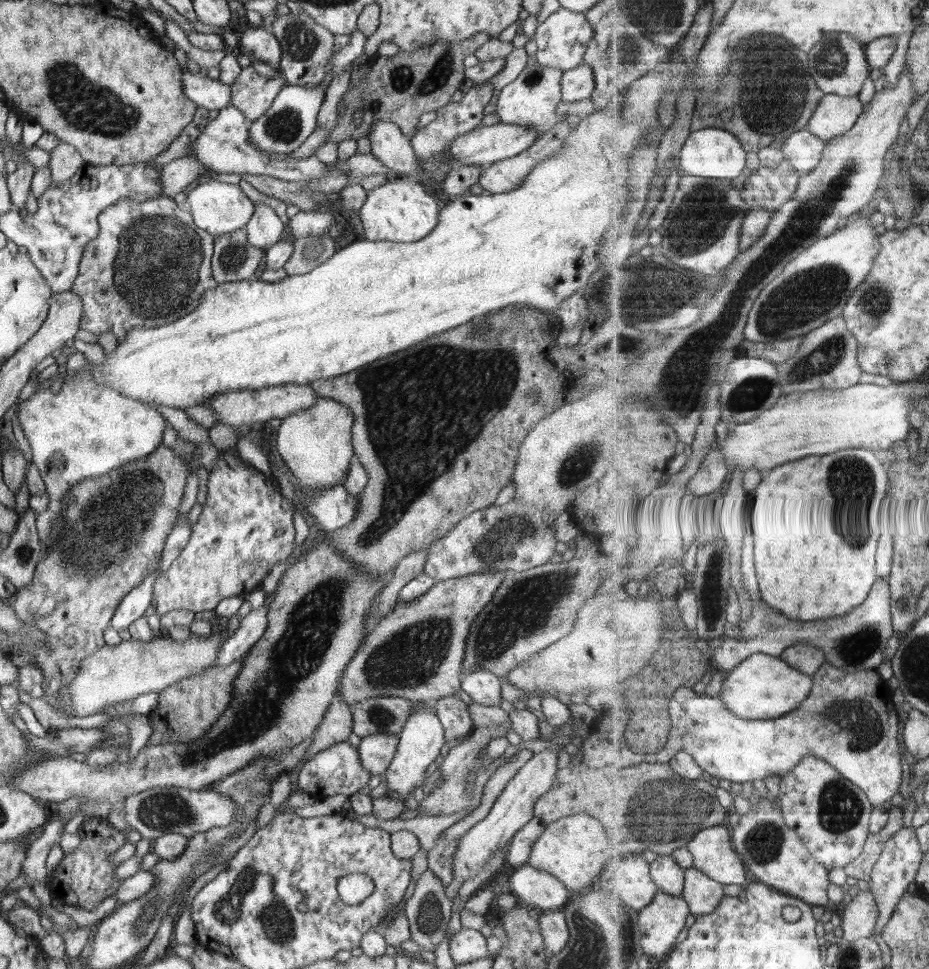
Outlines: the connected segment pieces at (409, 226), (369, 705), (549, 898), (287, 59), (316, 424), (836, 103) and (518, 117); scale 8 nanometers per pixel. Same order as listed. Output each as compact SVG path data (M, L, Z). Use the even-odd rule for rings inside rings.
M395 176L384 185L368 191L359 209L366 240L407 243L428 236L438 224L440 210L436 200L418 179Z
M372 697L360 699L358 702L352 704L353 732L362 739L380 733L399 735L407 718L414 711L422 707L426 707L433 713L436 713L434 704L426 701L409 701L408 699L400 697Z
M528 864L517 867L509 882L519 904L541 913L562 909L571 899L569 890L558 878Z
M284 10L278 13L273 21L272 32L282 48L278 70L283 73L287 84L318 87L324 80L324 66L335 48L335 35L304 11L301 14L293 14Z
M317 397L316 402L304 411L284 417L276 438L276 450L286 466L299 478L302 492L320 490L343 484L350 468L350 458L354 456L352 444L353 412L346 405L333 398Z
M827 94L808 129L824 140L848 134L859 124L867 105L859 97L846 97L838 94Z
M538 62L526 65L514 82L504 86L496 100L495 113L498 114L500 123L533 126L544 133L550 130L559 121L559 117L556 117L556 107L561 101L562 75L563 71L560 69Z

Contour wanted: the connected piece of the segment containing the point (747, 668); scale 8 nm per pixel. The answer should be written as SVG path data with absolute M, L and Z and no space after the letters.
M758 653L747 658L736 670L728 673L720 697L744 718L780 718L798 710L815 689L815 675L808 674L781 656Z

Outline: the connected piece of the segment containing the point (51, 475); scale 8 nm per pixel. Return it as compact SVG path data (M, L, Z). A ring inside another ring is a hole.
M72 353L69 368L74 374L60 385L57 393L38 391L32 398L17 403L15 412L30 443L31 462L39 468L49 496L46 510L35 520L43 547L53 541L53 525L63 513L63 499L71 486L88 476L100 476L148 456L162 444L167 426L155 406L97 383L82 353Z

